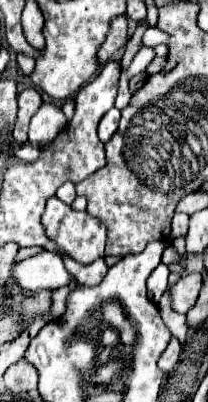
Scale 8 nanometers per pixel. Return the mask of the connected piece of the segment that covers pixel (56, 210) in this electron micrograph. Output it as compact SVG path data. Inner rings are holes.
M51 197L47 203L47 209L43 213L41 225L45 227L45 235L57 245L57 249L79 261L79 263L93 263L95 259L104 258L105 244L107 239L107 229L97 217L89 215L87 211L75 211L57 197Z

